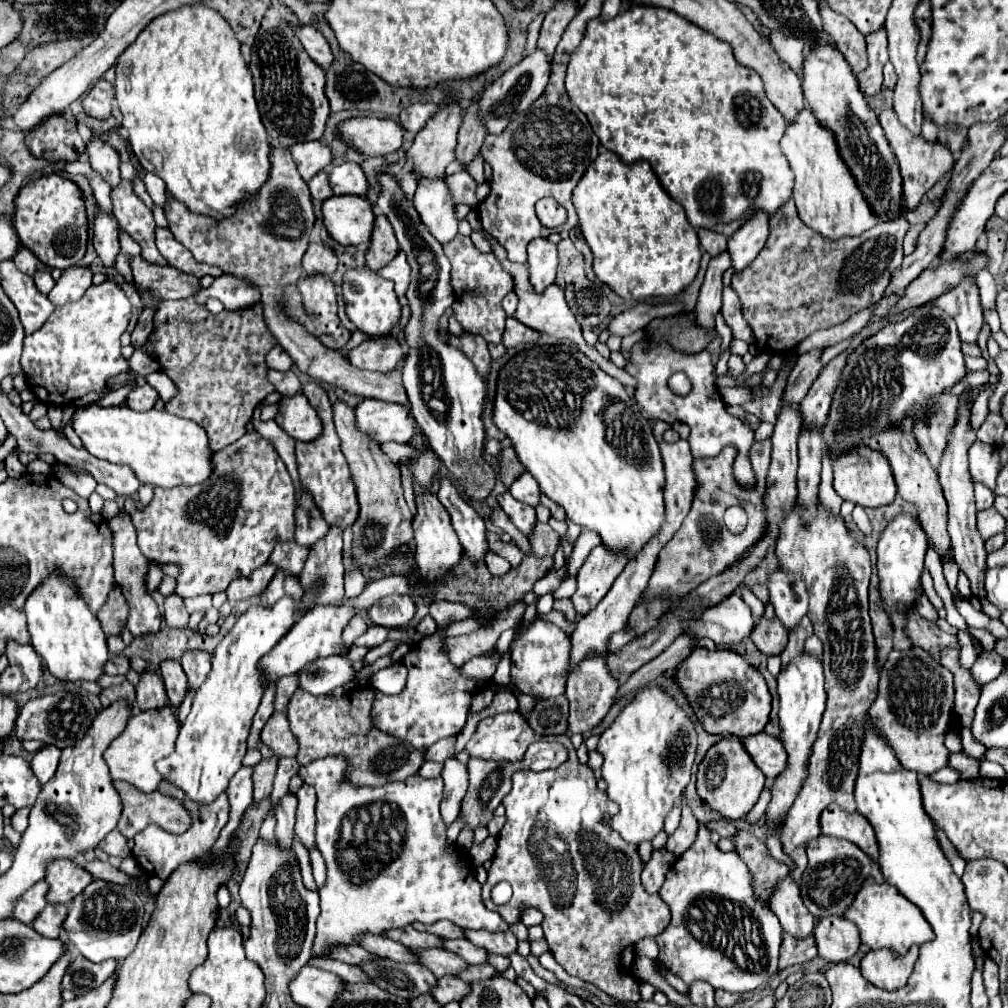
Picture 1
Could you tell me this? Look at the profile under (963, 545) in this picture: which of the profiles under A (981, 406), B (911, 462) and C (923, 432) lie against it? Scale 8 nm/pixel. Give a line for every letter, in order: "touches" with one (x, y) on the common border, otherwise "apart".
A: touches (969, 419)
B: touches (947, 515)
C: touches (949, 435)

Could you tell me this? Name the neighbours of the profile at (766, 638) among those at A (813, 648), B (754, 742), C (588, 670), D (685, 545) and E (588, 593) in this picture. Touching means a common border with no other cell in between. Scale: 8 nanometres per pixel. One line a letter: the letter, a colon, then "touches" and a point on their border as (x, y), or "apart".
A: apart
B: apart
C: apart
D: apart
E: apart

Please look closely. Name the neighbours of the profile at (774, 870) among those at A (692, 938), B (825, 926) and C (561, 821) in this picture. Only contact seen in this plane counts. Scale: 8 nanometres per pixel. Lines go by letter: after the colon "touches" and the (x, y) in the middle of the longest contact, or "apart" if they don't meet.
A: touches (750, 880)
B: apart
C: apart

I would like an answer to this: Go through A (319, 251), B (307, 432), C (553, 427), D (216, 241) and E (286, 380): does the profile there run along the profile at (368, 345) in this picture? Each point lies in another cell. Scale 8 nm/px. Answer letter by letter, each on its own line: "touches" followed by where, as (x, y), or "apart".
A: apart
B: apart
C: apart
D: touches (370, 370)
E: apart

